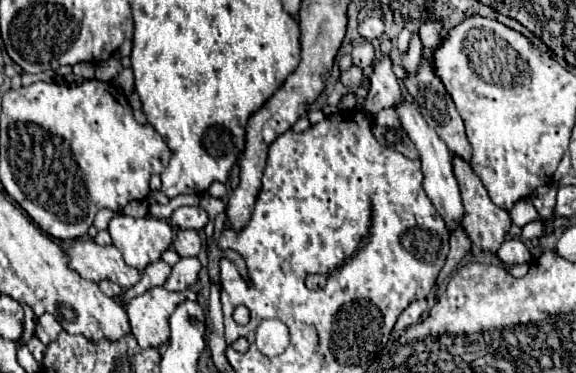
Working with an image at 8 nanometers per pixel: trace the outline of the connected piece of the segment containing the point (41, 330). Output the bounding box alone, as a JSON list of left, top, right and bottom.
[36,314,60,344]

